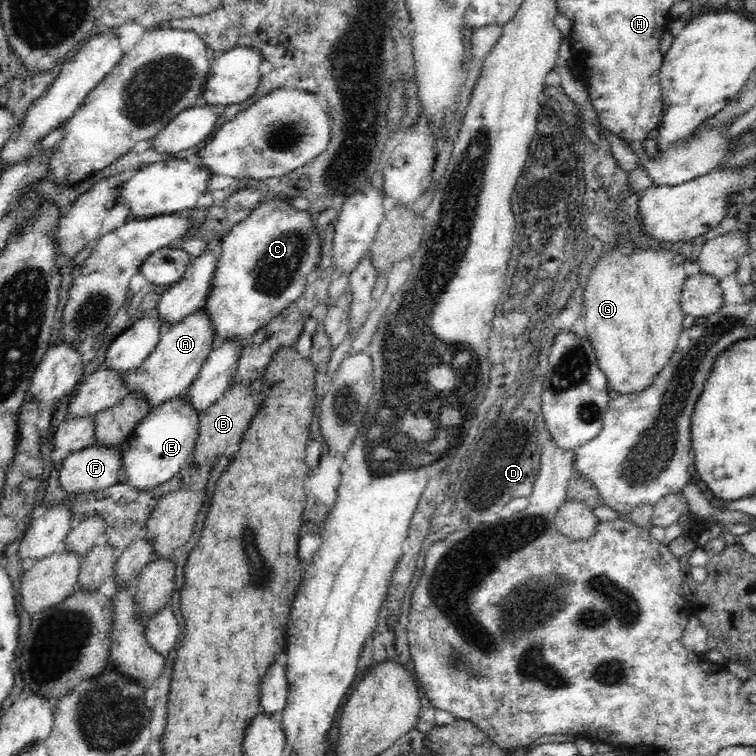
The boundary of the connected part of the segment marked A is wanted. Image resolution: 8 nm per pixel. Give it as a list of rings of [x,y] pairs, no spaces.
[[[206,305],[198,307],[179,322],[162,328],[160,340],[148,358],[137,369],[125,371],[126,392],[142,391],[150,407],[185,394],[216,345],[215,338],[216,327]]]

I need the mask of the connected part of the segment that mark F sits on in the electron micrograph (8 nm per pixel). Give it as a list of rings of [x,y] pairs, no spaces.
[[[91,444],[63,460],[60,471],[60,488],[68,496],[98,492],[119,482],[118,474],[125,466],[122,446]]]

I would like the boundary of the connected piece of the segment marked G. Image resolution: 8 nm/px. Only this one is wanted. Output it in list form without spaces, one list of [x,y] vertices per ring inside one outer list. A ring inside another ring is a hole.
[[[616,246],[608,256],[604,256],[605,252],[606,250],[603,250],[599,262],[595,264],[586,282],[585,326],[588,326],[587,334],[593,343],[597,363],[609,379],[608,387],[616,395],[630,394],[632,391],[640,391],[650,386],[654,382],[654,376],[666,366],[674,354],[680,333],[683,331],[681,322],[684,313],[681,311],[679,300],[684,280],[688,276],[682,270],[684,258],[674,252],[650,248],[642,250],[634,246]]]

